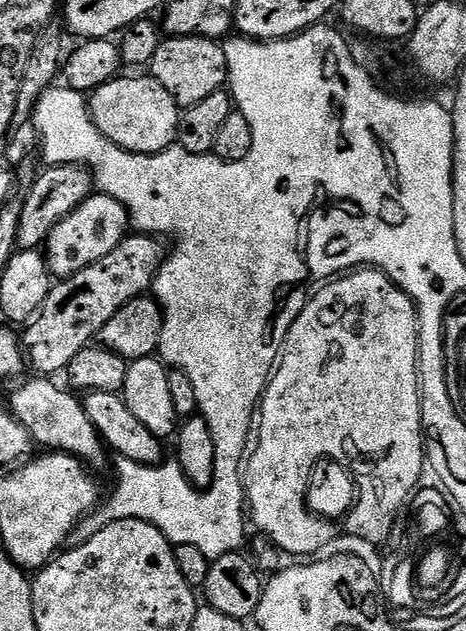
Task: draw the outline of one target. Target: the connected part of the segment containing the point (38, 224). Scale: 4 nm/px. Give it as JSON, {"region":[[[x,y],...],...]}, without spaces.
{"region":[[[59,164],[46,167],[44,170],[46,172],[42,176],[40,173],[33,183],[28,185],[26,192],[29,193],[23,196],[21,221],[17,227],[17,247],[21,250],[40,249],[48,241],[51,230],[55,230],[55,226],[59,226],[59,222],[63,222],[63,218],[67,218],[73,210],[95,192],[95,177],[88,167],[80,164]]]}

